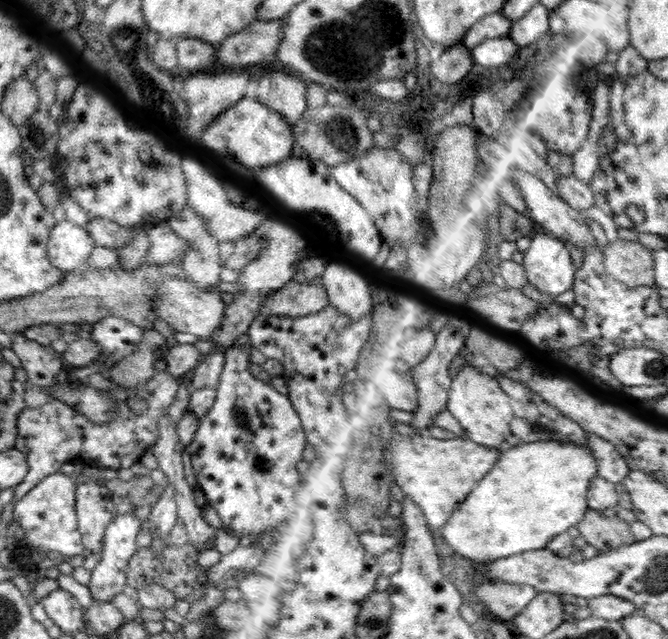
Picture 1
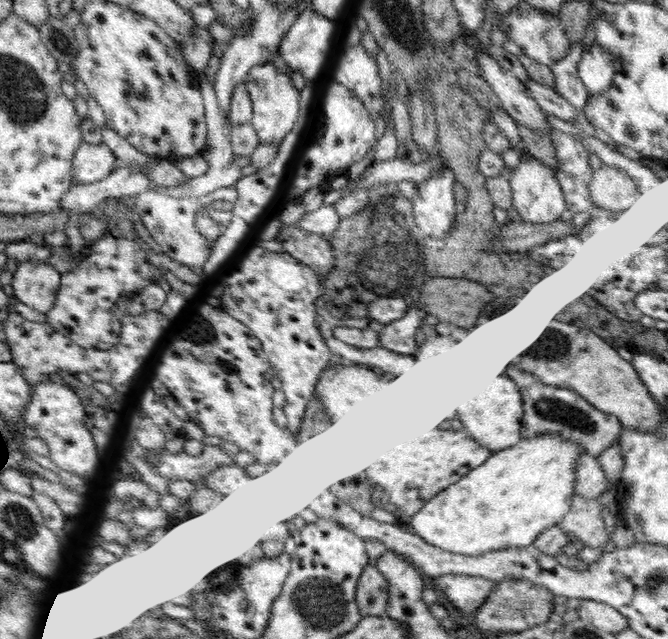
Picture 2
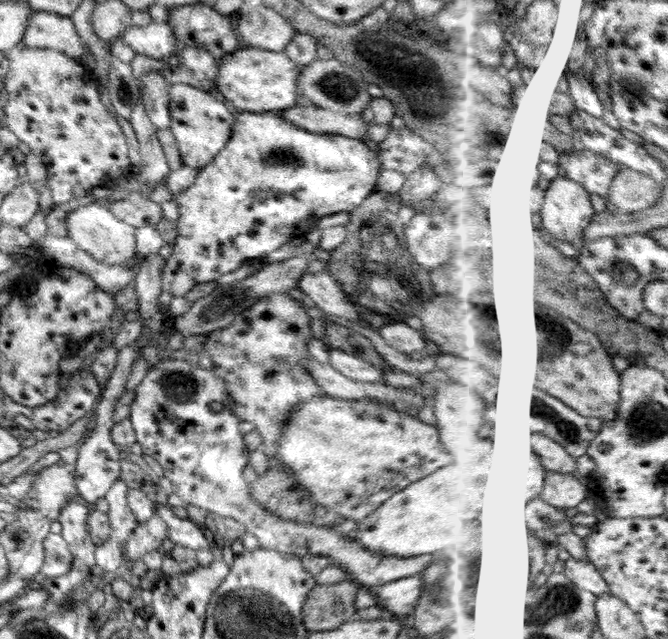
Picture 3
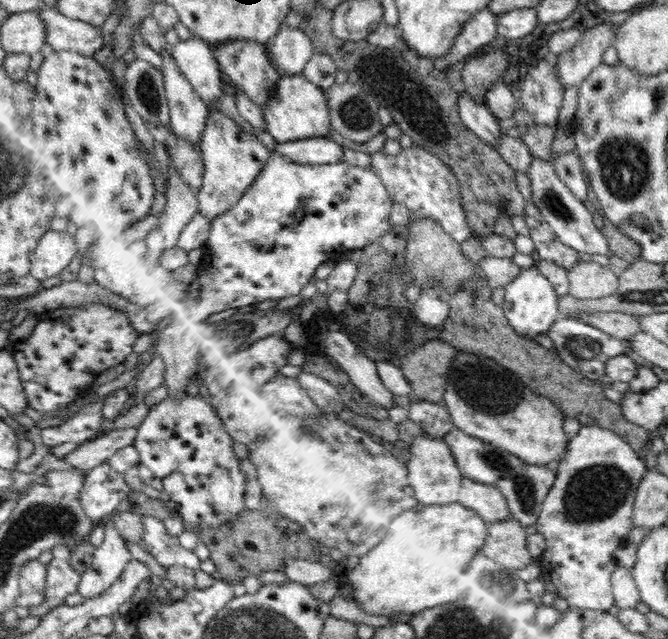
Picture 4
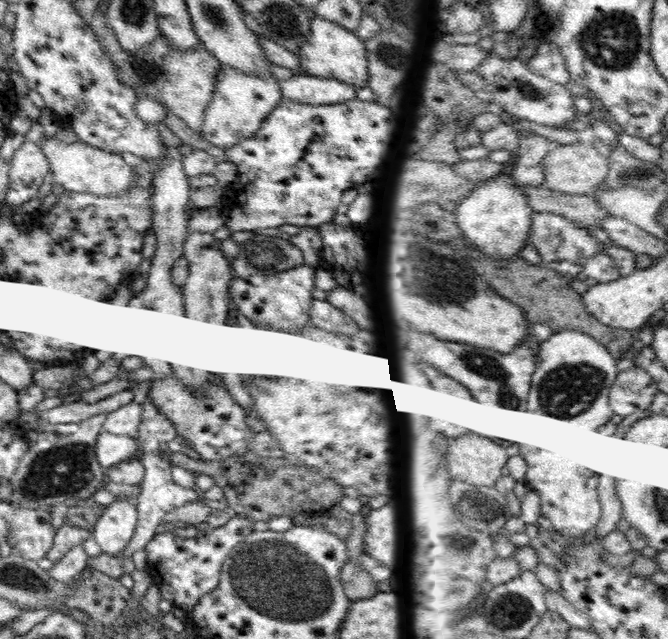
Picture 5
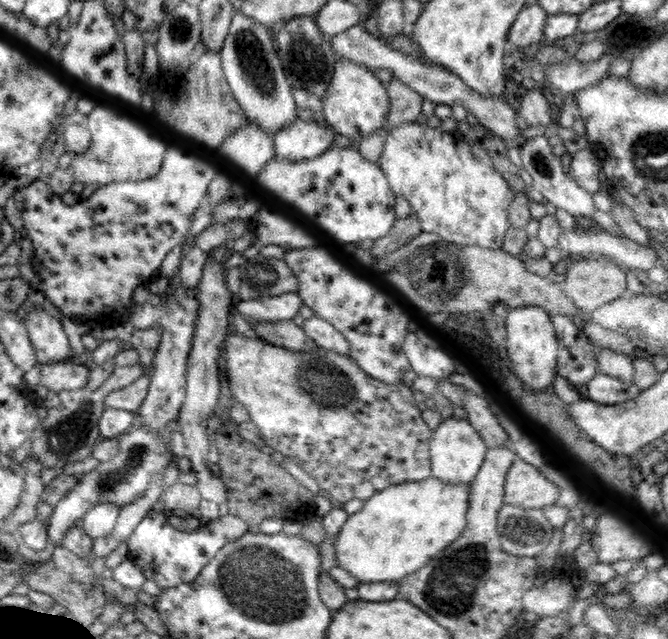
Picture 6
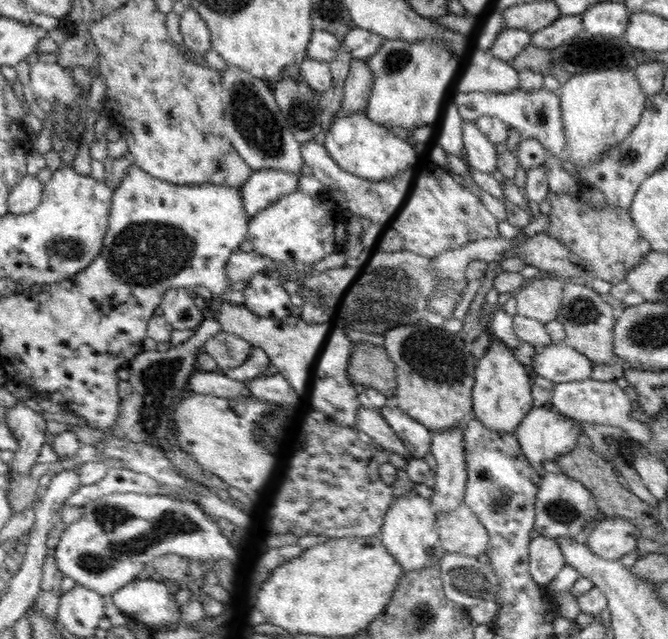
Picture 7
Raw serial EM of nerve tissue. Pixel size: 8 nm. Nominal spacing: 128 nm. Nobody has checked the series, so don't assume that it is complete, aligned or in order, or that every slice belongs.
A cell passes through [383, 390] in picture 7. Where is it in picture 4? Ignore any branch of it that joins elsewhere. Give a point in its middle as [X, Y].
[428, 368]

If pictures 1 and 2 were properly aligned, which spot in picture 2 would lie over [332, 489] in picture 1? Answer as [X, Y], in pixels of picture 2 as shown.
[300, 422]

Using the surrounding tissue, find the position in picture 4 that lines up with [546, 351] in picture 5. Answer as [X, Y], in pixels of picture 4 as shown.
[570, 455]

